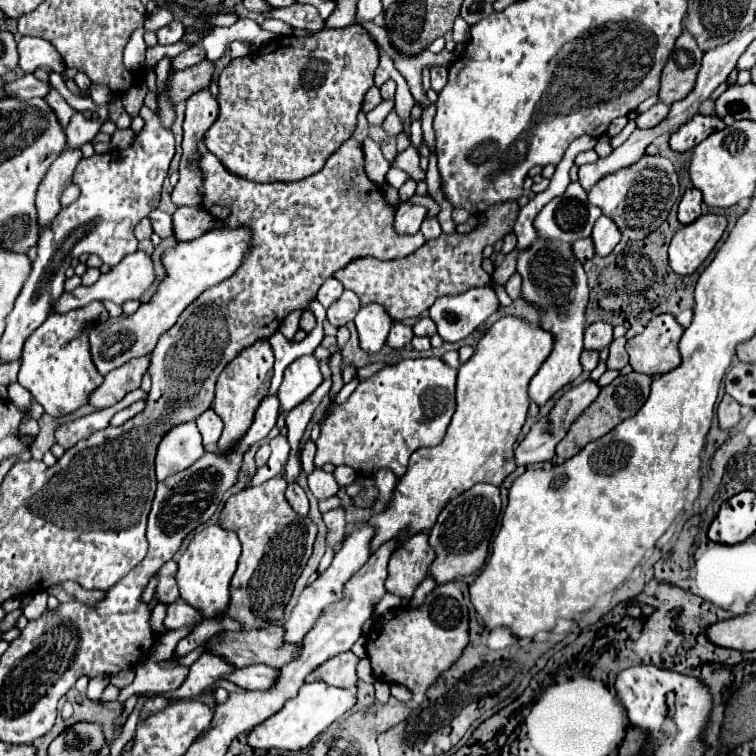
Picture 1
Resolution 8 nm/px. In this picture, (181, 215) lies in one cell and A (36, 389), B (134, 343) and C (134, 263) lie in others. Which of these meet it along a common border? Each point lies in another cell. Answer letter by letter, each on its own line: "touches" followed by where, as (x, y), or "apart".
A: apart
B: touches (196, 237)
C: apart

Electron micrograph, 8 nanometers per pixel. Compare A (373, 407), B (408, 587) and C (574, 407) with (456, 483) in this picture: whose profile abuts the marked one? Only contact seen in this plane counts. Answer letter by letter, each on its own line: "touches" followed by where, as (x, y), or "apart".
A: touches (446, 429)
B: touches (418, 531)
C: touches (513, 458)

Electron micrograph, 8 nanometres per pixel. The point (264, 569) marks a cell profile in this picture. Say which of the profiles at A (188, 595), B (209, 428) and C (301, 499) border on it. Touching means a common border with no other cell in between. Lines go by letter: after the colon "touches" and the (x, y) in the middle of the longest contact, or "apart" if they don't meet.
A: touches (237, 562)
B: apart
C: touches (290, 504)

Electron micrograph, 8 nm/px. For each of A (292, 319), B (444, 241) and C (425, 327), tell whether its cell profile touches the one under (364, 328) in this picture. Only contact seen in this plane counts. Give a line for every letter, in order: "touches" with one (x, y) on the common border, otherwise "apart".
A: apart
B: touches (383, 307)
C: apart

